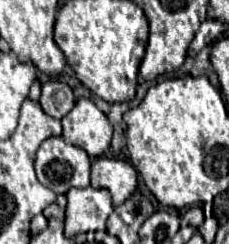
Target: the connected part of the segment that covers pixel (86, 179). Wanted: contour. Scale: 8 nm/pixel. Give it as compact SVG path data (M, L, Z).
M62 136L46 138L36 154L36 176L38 180L56 194L66 194L70 188L90 186L90 158L80 146L66 144Z

